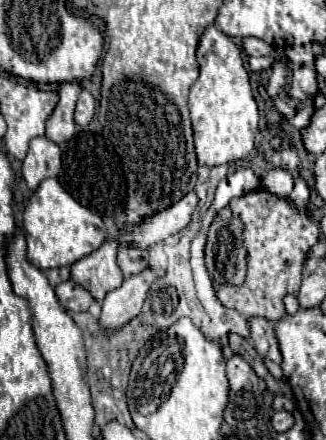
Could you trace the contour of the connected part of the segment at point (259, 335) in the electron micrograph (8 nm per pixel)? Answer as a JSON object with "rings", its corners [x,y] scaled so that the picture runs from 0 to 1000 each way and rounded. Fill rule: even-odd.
{"rings":[[[767,723],[761,727],[767,736],[767,768],[779,777],[779,791],[785,800],[804,809],[804,814],[828,814],[834,823],[859,827],[865,818],[865,805],[859,805],[859,791],[853,791],[853,773],[847,773],[847,759],[840,759],[840,736],[810,727],[810,723]]]}

